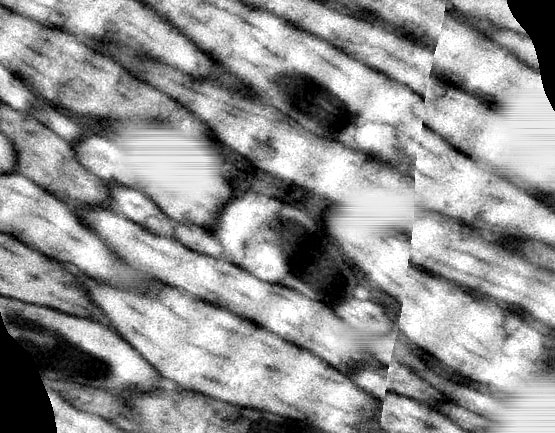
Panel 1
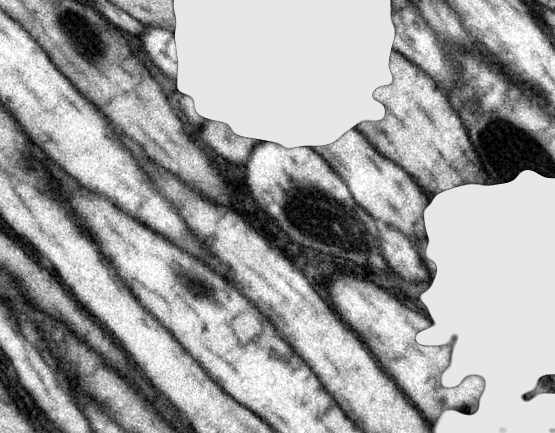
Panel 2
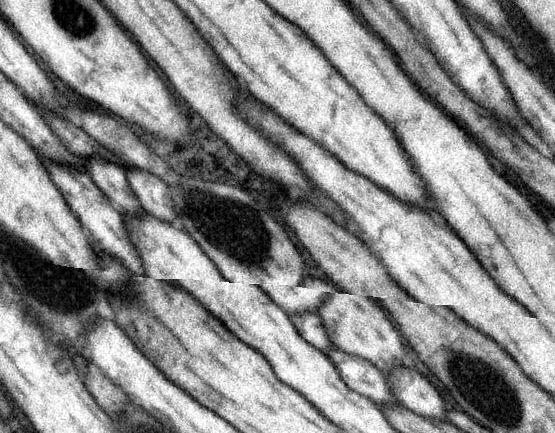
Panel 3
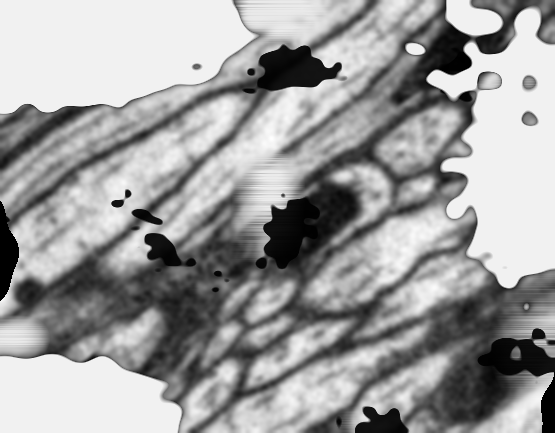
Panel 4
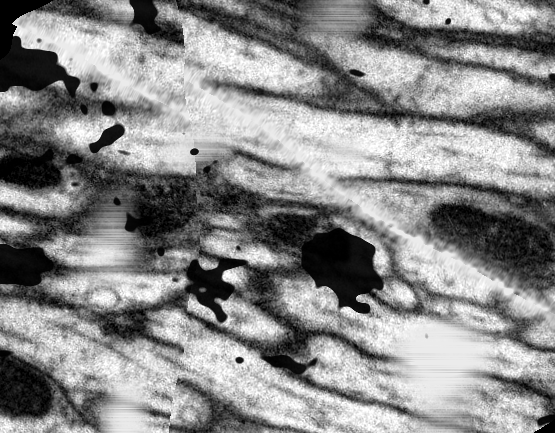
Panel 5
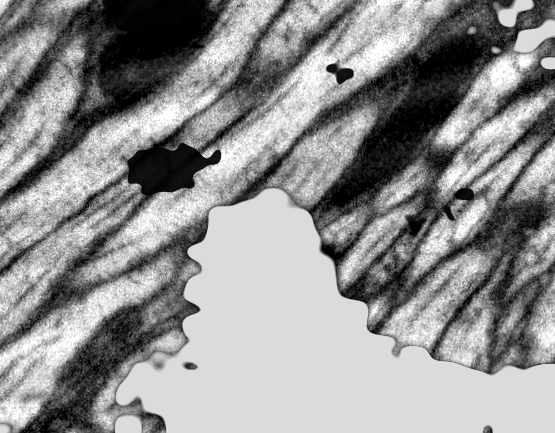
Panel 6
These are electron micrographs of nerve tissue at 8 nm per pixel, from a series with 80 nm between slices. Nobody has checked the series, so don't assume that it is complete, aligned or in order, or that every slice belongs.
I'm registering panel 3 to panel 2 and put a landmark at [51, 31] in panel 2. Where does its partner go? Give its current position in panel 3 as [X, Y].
[522, 400]

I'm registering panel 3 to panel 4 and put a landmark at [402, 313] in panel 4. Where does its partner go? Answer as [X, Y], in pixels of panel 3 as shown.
[200, 344]

